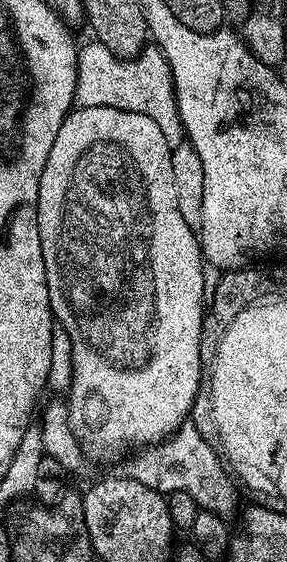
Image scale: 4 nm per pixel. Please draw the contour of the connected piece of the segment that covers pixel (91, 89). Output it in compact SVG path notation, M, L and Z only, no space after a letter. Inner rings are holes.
M90 41L78 52L78 76L74 102L78 107L111 107L128 113L144 113L160 125L164 141L170 148L184 142L182 122L174 96L174 82L168 61L157 45L148 45L135 59L121 59L110 52L103 43Z

